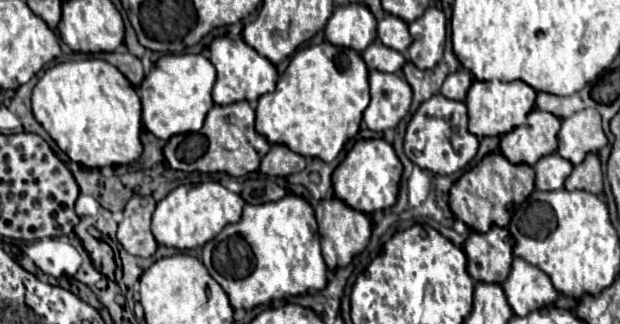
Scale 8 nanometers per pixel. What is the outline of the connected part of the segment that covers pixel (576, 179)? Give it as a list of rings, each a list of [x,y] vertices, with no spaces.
[[[586,154],[584,162],[574,166],[572,174],[566,178],[566,190],[586,190],[592,194],[602,192],[602,170],[596,154]]]

